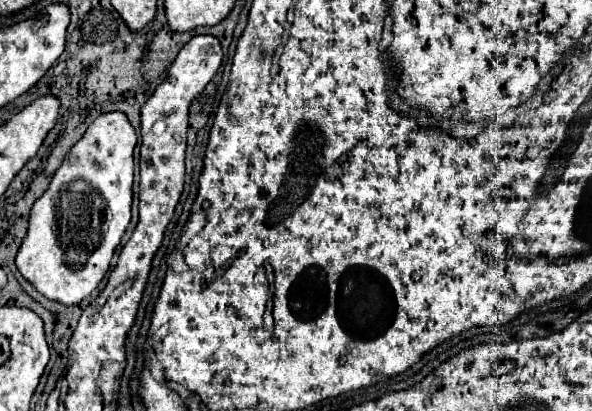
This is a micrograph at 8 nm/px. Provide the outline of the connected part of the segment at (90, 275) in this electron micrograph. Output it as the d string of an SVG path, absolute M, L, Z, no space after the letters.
M108 112L100 114L84 132L84 136L72 146L66 154L62 166L52 176L48 190L42 198L36 200L28 220L28 232L16 254L16 266L20 274L48 300L56 300L64 306L78 304L104 278L110 258L114 256L116 246L130 222L130 204L132 204L132 174L134 174L134 152L136 134L126 114Z

